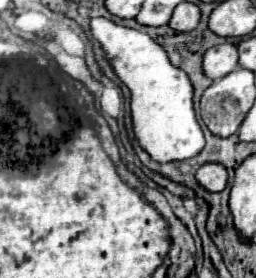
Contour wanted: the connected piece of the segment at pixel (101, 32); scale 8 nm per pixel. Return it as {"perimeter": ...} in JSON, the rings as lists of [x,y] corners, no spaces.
{"perimeter":[[[92,18],[90,30],[116,76],[130,88],[134,136],[148,156],[160,164],[194,158],[204,148],[204,134],[192,108],[192,84],[188,76],[172,66],[164,48],[140,30],[118,26],[108,18]]]}

